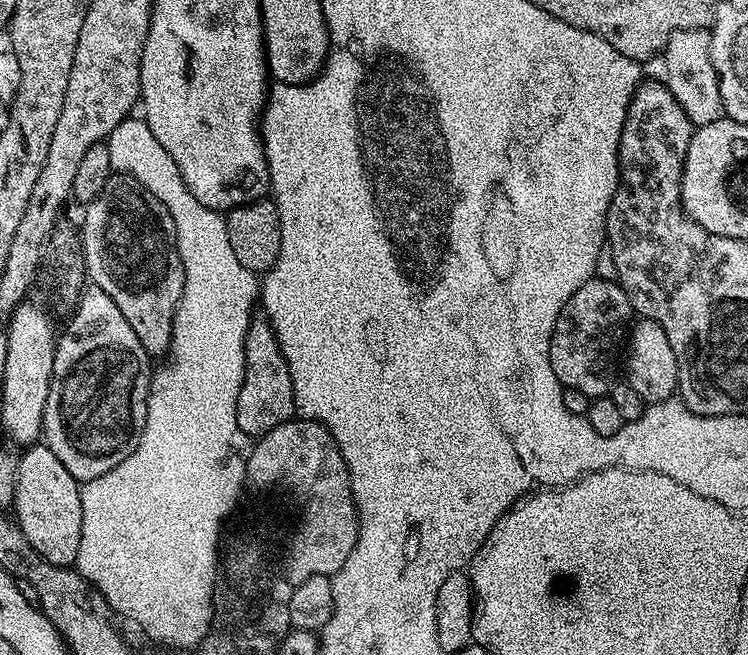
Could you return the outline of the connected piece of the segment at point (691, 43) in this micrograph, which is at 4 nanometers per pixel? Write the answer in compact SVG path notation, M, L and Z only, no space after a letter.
M691 28L676 32L663 50L663 83L668 85L670 94L686 110L693 125L709 124L725 115L724 103L720 97L720 79L712 61L712 33L702 28Z

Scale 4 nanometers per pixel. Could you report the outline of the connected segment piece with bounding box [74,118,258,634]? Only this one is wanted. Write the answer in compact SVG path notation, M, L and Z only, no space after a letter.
M129 118L118 126L114 126L114 130L109 134L106 143L113 169L127 170L134 178L138 178L138 182L142 182L142 186L146 186L146 190L150 190L150 194L154 194L154 198L158 198L158 202L162 202L162 206L166 206L170 218L174 218L176 248L179 250L179 256L183 262L184 286L183 295L179 300L179 306L176 308L175 318L172 320L171 346L168 351L168 356L171 359L157 374L155 371L155 374L151 377L146 426L142 430L136 449L122 462L118 462L118 466L114 466L114 470L87 481L80 489L80 497L82 498L82 542L80 543L78 558L74 567L81 576L85 576L104 595L104 599L108 601L109 608L113 610L118 606L128 608L131 614L142 617L148 628L170 634L177 631L178 629L176 628L178 626L190 623L192 616L196 615L197 617L199 615L198 605L201 603L205 589L209 587L209 580L212 578L213 541L216 540L217 524L220 522L220 517L224 516L225 509L228 508L229 504L232 504L232 497L236 493L237 481L246 480L250 438L244 431L240 430L238 422L233 421L233 411L234 407L237 406L238 394L241 392L241 384L244 381L245 336L246 330L249 328L249 322L254 314L252 312L252 302L258 294L258 284L256 282L258 278L255 273L246 270L242 266L242 262L235 257L234 250L231 249L229 235L226 233L225 217L210 206L204 206L190 192L190 186L186 186L186 182L182 178L174 158L170 154L166 154L166 149L162 147L162 142L158 142L158 138L154 138L150 126L143 118L136 118L136 120L135 118Z

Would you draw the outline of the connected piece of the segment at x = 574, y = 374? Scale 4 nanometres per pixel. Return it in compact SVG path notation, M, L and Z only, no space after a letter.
M616 280L586 281L560 311L550 338L550 366L558 382L570 390L582 390L589 398L607 397L618 380L616 363L621 363L633 316L632 303Z

